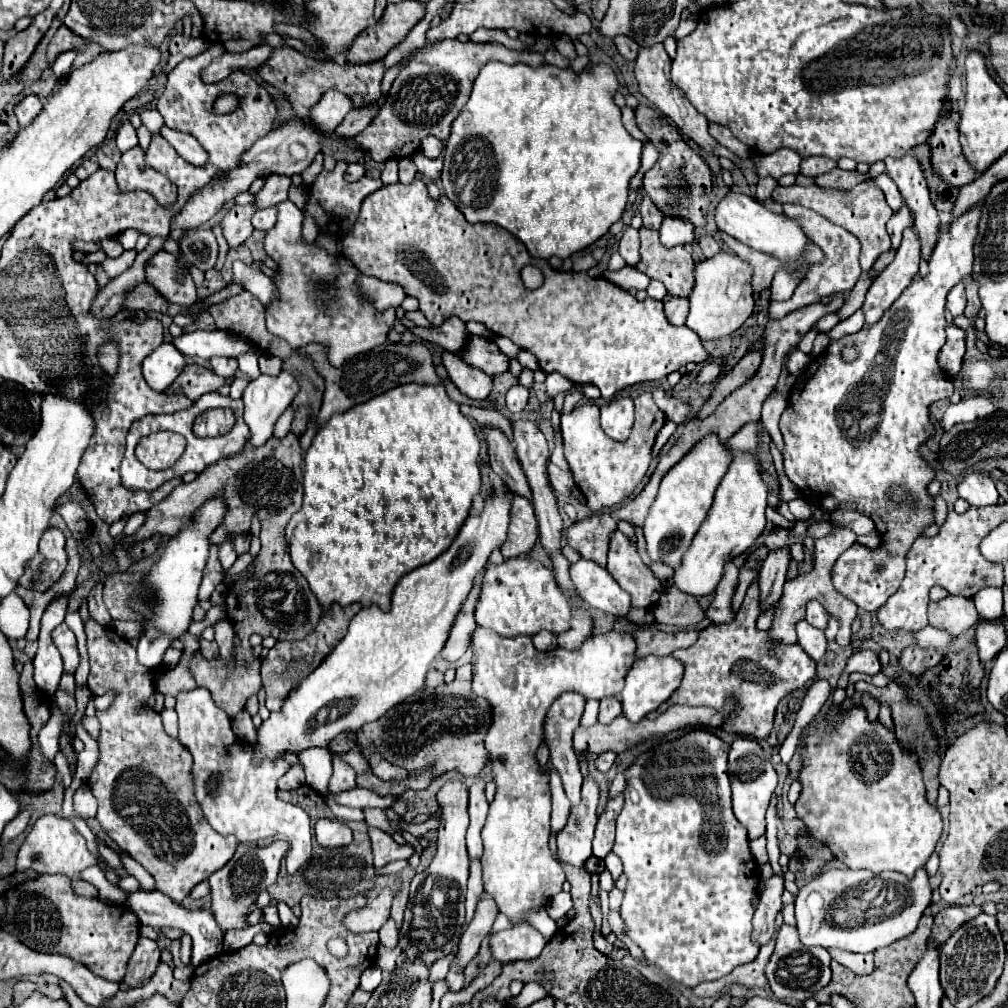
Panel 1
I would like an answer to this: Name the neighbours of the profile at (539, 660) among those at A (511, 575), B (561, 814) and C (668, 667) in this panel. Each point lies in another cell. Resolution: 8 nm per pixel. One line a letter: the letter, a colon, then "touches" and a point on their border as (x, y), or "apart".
A: touches (503, 635)
B: touches (550, 799)
C: touches (625, 676)

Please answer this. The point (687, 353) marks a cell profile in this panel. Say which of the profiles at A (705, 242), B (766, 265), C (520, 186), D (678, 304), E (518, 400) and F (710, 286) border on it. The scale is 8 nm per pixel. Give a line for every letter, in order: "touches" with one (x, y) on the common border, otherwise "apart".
A: apart
B: apart
C: touches (495, 225)
D: touches (666, 319)
E: apart
F: touches (693, 331)

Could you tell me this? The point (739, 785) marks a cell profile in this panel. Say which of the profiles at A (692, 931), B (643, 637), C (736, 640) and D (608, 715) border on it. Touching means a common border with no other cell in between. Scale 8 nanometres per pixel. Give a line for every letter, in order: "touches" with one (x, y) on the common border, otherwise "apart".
A: touches (730, 796)
B: apart
C: touches (750, 736)
D: apart

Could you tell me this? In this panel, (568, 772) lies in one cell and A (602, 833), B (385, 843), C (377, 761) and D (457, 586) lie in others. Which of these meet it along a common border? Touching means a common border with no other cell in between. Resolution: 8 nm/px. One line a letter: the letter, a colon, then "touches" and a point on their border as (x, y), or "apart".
A: apart
B: apart
C: apart
D: apart

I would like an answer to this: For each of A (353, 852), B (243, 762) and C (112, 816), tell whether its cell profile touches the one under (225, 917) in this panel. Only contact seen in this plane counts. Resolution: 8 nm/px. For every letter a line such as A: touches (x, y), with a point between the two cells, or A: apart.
A: touches (276, 877)
B: touches (287, 848)
C: touches (226, 863)

